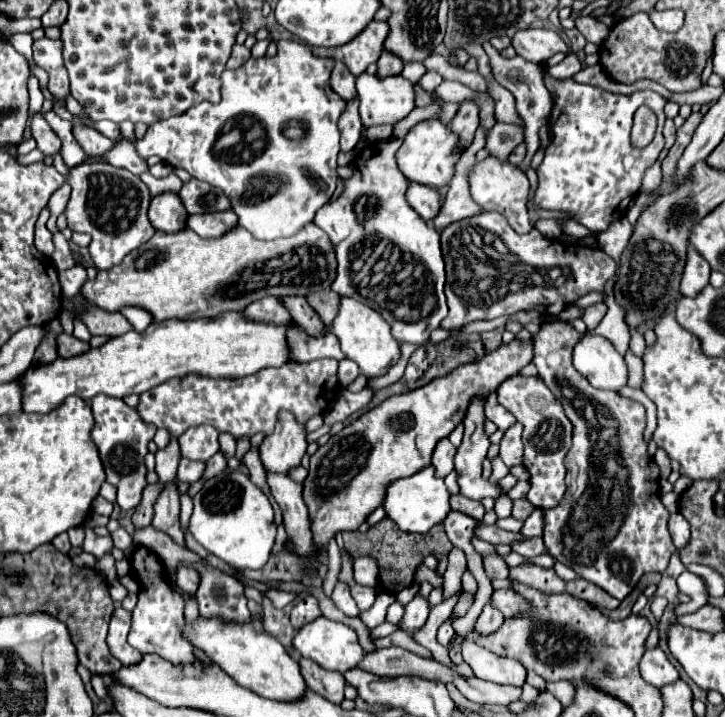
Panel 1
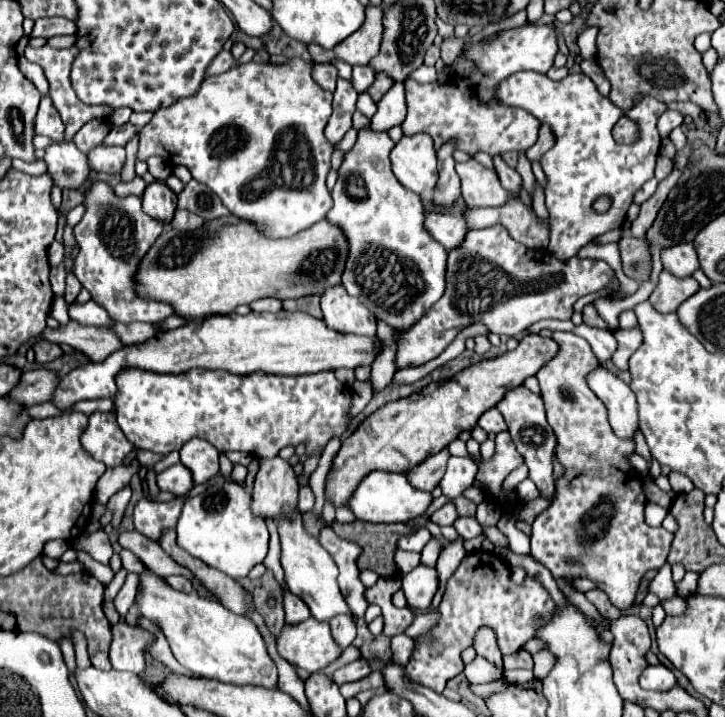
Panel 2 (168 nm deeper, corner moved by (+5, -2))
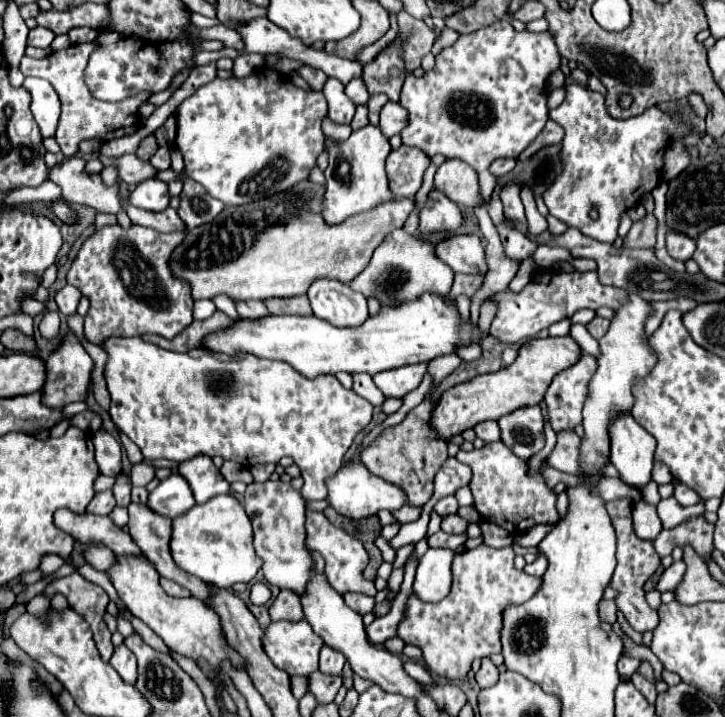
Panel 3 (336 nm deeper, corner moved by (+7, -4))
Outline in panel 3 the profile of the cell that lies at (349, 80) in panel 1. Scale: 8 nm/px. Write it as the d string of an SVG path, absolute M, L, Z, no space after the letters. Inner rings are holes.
M303 66L303 68L299 68L297 72L305 78L305 82L307 82L315 92L321 92L321 90L323 90L323 84L325 84L325 80L327 80L327 76L325 76L323 70L317 70L317 68L313 68L313 66Z

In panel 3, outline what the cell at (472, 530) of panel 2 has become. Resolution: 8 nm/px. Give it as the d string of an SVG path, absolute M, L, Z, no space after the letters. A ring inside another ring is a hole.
M451 514L451 516L443 518L443 522L441 522L441 530L447 534L465 534L467 526L469 526L469 522L457 514Z

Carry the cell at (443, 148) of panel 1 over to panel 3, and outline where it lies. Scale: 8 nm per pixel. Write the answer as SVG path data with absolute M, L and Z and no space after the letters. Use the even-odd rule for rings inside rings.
M397 148L387 156L387 176L395 198L409 198L423 184L423 174L429 168L429 156L419 148Z

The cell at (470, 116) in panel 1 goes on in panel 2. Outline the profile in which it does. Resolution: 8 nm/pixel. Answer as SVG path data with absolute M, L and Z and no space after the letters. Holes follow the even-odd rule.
M443 144L443 148L437 152L437 158L439 158L439 180L437 180L435 190L433 190L433 204L435 206L451 208L461 196L459 176L455 172L455 160L451 156L453 150L455 148L451 148L451 144Z

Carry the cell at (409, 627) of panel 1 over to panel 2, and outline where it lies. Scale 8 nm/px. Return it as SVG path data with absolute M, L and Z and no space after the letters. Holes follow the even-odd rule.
M419 564L415 570L403 576L403 592L407 598L407 604L413 608L429 608L435 592L439 588L439 576L435 566Z

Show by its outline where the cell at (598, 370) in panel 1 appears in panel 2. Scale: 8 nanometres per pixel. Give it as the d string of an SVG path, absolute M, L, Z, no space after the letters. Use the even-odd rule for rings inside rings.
M601 366L595 372L591 372L587 380L589 388L605 404L609 424L615 436L623 440L635 440L635 434L639 432L639 418L637 418L637 400L633 390L623 380L603 370Z

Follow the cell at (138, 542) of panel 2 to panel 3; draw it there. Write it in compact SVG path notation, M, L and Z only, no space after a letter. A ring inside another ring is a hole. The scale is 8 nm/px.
M63 508L55 512L55 524L61 530L73 534L73 538L79 542L85 544L101 542L107 548L111 548L115 554L141 554L133 538L127 532L123 532L119 526L115 526L109 516L97 516L97 514L81 516Z

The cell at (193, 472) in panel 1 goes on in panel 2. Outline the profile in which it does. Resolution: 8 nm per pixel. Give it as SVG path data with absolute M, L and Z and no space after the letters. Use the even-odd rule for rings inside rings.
M173 464L165 472L157 474L157 486L161 492L171 492L175 496L183 496L193 488L191 472L183 468L183 464Z

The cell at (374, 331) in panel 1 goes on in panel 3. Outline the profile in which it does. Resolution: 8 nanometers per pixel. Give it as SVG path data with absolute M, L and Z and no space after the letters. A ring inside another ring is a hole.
M315 280L307 292L311 308L317 318L333 326L357 328L369 318L367 300L363 294L353 292L347 284L337 280Z

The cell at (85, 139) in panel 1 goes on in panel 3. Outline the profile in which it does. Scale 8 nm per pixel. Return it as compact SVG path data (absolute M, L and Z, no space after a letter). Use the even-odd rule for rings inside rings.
M125 154L125 156L117 156L117 158L107 158L103 162L105 166L115 166L117 168L117 174L123 182L135 186L147 178L153 178L155 176L155 168L149 164L149 162L143 162L139 160L135 154Z

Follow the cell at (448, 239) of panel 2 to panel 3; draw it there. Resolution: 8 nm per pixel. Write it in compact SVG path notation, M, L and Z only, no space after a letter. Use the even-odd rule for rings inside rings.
M453 234L435 246L435 254L455 272L487 272L485 248L475 234Z

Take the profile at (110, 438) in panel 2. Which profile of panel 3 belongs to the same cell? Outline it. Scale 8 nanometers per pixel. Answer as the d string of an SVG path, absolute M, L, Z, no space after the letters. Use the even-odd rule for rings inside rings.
M105 428L93 432L91 440L93 440L93 446L95 446L95 462L101 470L101 474L105 474L105 476L119 474L121 468L123 468L121 444Z

